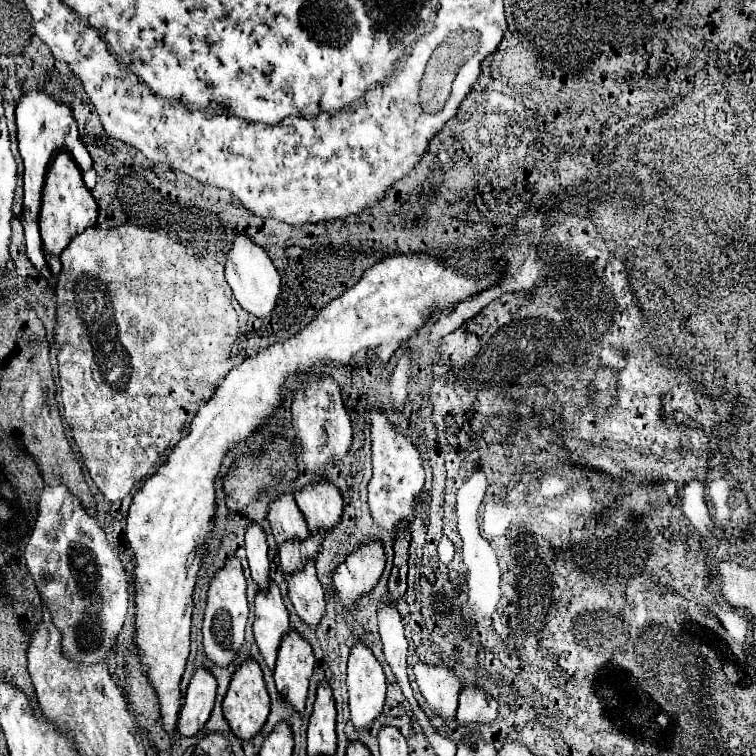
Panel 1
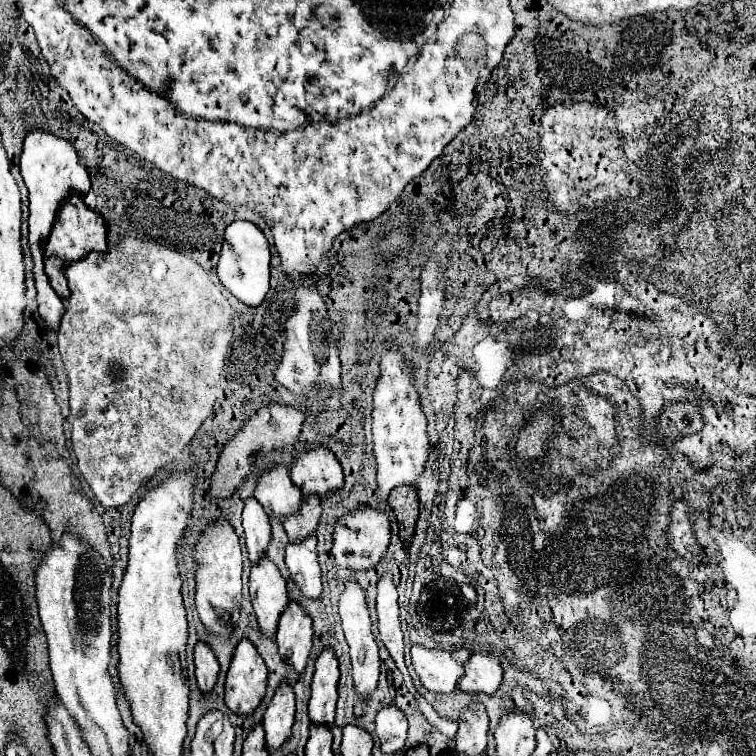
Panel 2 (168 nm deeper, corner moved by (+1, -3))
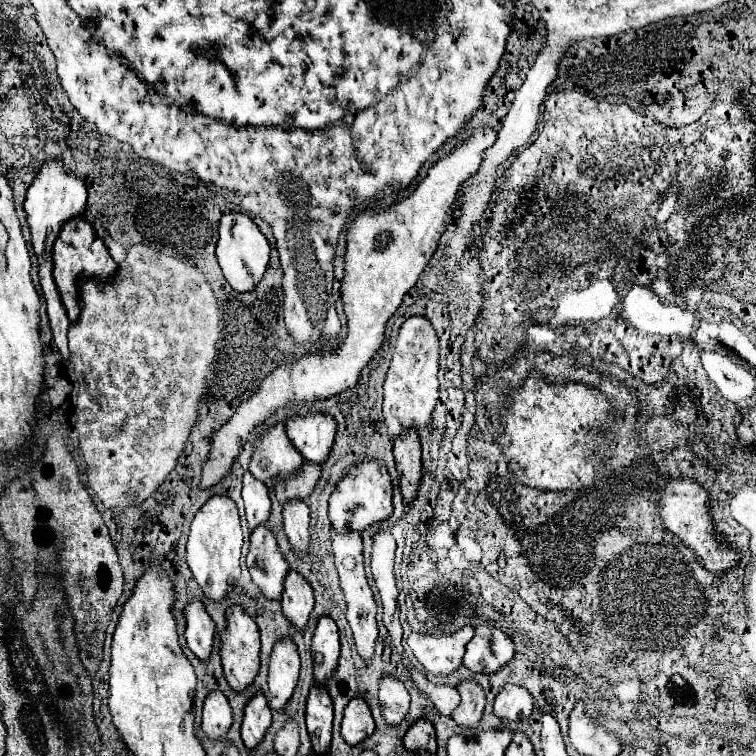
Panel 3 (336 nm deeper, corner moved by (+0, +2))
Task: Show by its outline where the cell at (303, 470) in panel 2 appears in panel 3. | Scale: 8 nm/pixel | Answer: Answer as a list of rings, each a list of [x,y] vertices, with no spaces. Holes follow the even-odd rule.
[[[324,414],[292,418],[286,422],[286,434],[306,462],[324,464],[334,444],[336,422]]]

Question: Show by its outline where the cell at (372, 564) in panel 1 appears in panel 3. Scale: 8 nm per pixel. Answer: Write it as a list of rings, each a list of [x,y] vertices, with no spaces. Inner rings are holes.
[[[362,462],[348,476],[344,476],[330,496],[330,522],[336,532],[356,530],[364,532],[392,516],[392,480],[382,462]]]

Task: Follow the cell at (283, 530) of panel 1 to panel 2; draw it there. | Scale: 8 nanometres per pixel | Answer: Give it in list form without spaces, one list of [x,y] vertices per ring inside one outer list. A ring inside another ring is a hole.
[[[271,465],[257,477],[255,499],[267,509],[279,515],[281,519],[297,513],[301,509],[301,491],[289,477],[289,469],[285,465]]]

